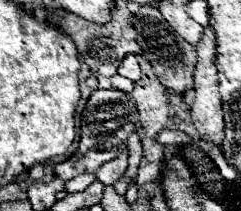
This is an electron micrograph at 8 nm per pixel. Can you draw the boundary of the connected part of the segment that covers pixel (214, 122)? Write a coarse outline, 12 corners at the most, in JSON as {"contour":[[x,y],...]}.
{"contour":[[205,27],[197,53],[191,119],[203,141],[221,147],[215,33]]}

